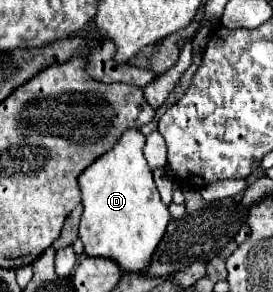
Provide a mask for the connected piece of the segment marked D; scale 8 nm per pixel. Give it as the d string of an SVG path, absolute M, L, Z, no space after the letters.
M138 129L124 131L114 149L98 157L88 171L78 177L84 205L80 219L84 253L112 259L124 273L140 273L148 267L170 221L168 207L160 199L152 171L142 153L144 141L146 139Z

